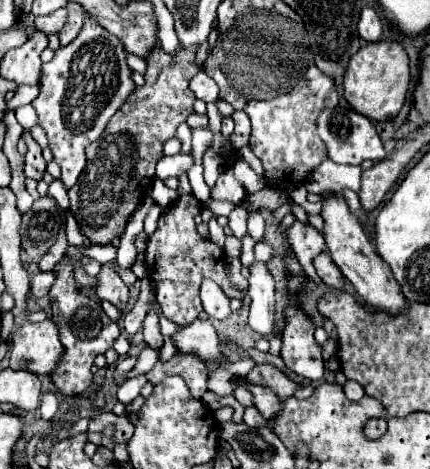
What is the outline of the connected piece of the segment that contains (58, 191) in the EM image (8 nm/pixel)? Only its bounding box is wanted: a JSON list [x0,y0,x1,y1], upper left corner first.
[48,180,70,211]

